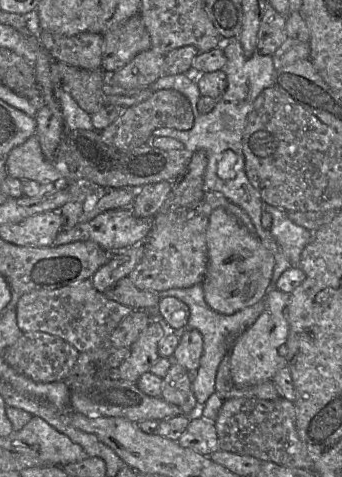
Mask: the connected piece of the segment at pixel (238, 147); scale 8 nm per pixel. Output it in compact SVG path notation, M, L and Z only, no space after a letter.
M238 39L225 40L221 45L221 49L227 59L222 71L227 76L228 86L210 113L200 114L197 109L201 94L194 76L189 74L163 75L150 86L153 92L157 90L178 91L189 100L194 114L194 124L191 129L160 128L153 132L153 136L177 139L184 144L184 150L189 152L198 150L206 152L207 165L204 173L204 187L208 191L221 193L226 199L248 214L256 229L257 236L274 256L275 266L272 283L275 285L281 274L292 265L271 232L262 226L263 201L259 192L252 186L246 175L242 138L247 117L256 98L263 90L274 85L276 69L274 68L272 56L262 55L258 52L247 55Z

